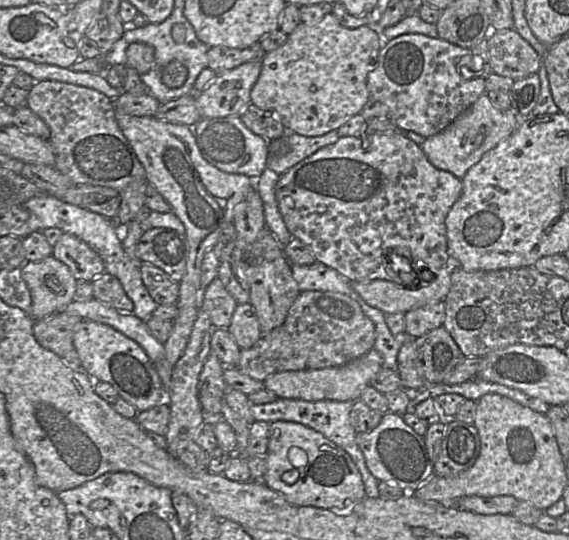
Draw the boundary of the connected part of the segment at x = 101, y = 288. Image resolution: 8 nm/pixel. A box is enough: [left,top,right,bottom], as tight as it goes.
[91,272,134,312]

